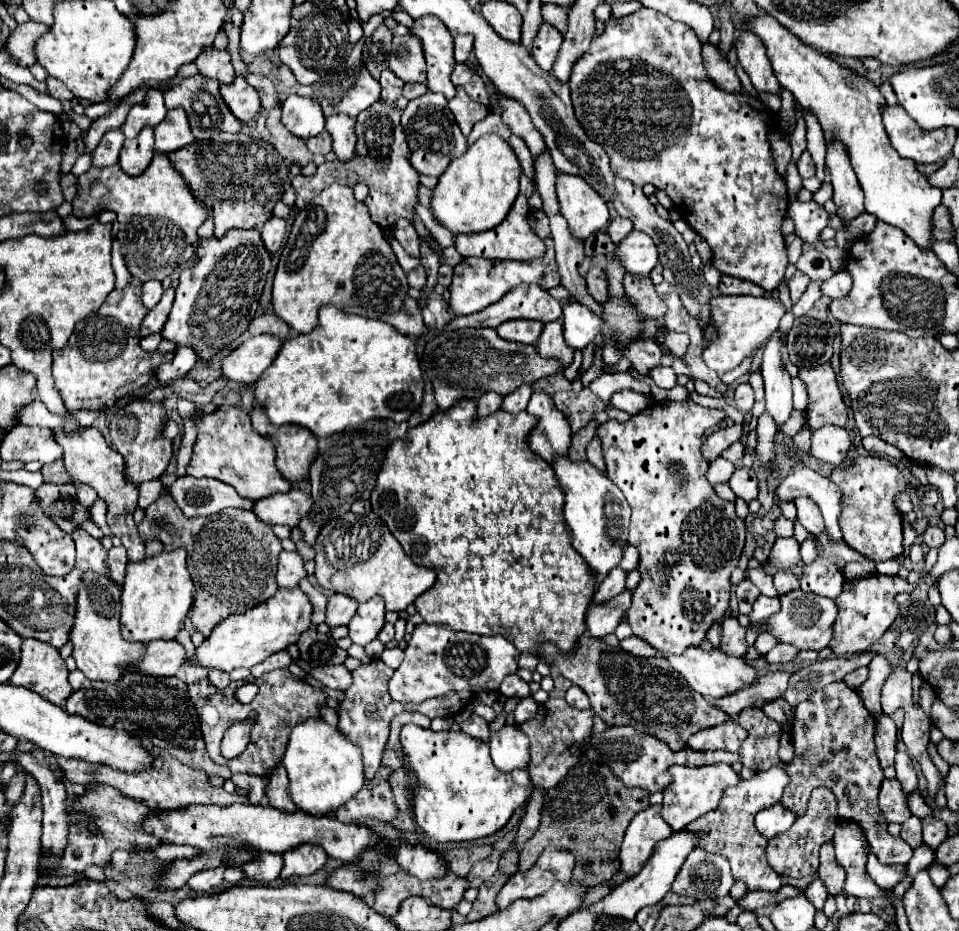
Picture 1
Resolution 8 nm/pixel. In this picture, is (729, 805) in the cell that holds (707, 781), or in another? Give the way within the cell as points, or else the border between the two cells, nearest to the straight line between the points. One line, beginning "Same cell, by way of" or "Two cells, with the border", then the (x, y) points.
Two cells, with the border (683, 830), (684, 826), (716, 809), (724, 792), (729, 787), (737, 786), (741, 780)

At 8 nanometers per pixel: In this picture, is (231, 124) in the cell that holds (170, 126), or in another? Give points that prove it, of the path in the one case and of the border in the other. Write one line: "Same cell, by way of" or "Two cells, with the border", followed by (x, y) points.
Two cells, with the border (167, 109), (174, 109), (180, 107), (186, 111), (189, 127), (191, 128), (193, 137), (195, 137), (196, 140)

